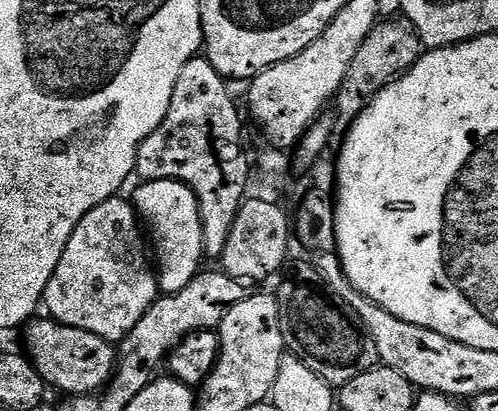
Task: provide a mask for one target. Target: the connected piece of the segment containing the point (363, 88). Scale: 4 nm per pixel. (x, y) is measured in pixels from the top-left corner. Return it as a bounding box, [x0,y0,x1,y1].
[334,18,422,133]

